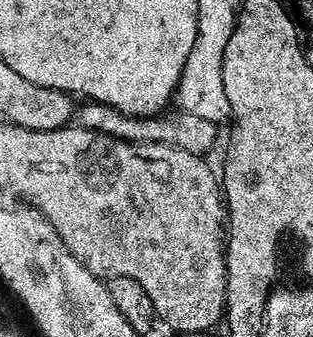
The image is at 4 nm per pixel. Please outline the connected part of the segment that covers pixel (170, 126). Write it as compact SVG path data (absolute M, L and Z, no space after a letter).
M91 102L77 108L76 114L73 117L73 124L75 128L106 134L107 137L117 138L119 141L166 145L186 151L187 154L194 155L195 157L205 158L209 156L208 153L215 147L218 141L219 126L189 113L181 113L179 111L173 113L174 115L167 114L159 117L135 118L122 116L114 108Z

